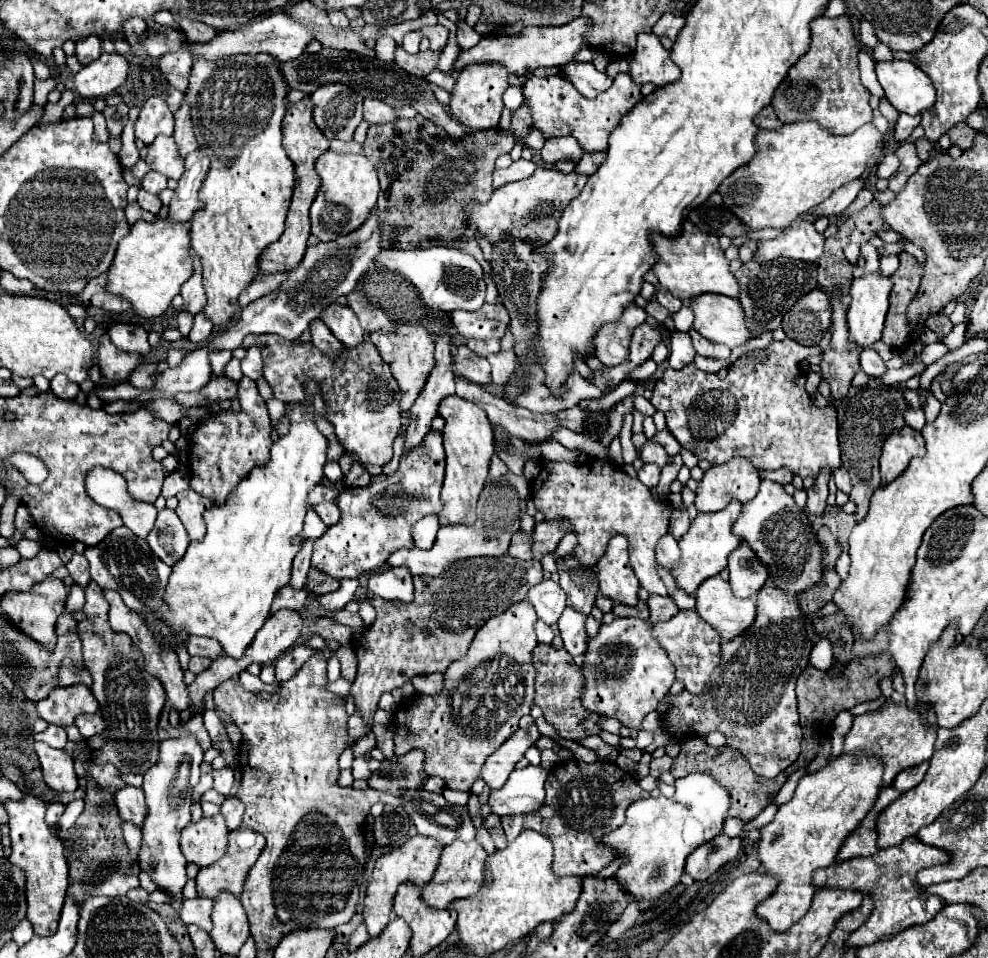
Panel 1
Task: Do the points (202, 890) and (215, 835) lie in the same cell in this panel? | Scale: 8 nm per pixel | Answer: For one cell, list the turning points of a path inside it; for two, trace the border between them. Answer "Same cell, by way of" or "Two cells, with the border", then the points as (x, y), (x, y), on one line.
Two cells, with the border (200, 868), (209, 867), (209, 865), (216, 863), (225, 855), (226, 850), (229, 848), (228, 836), (230, 830)

